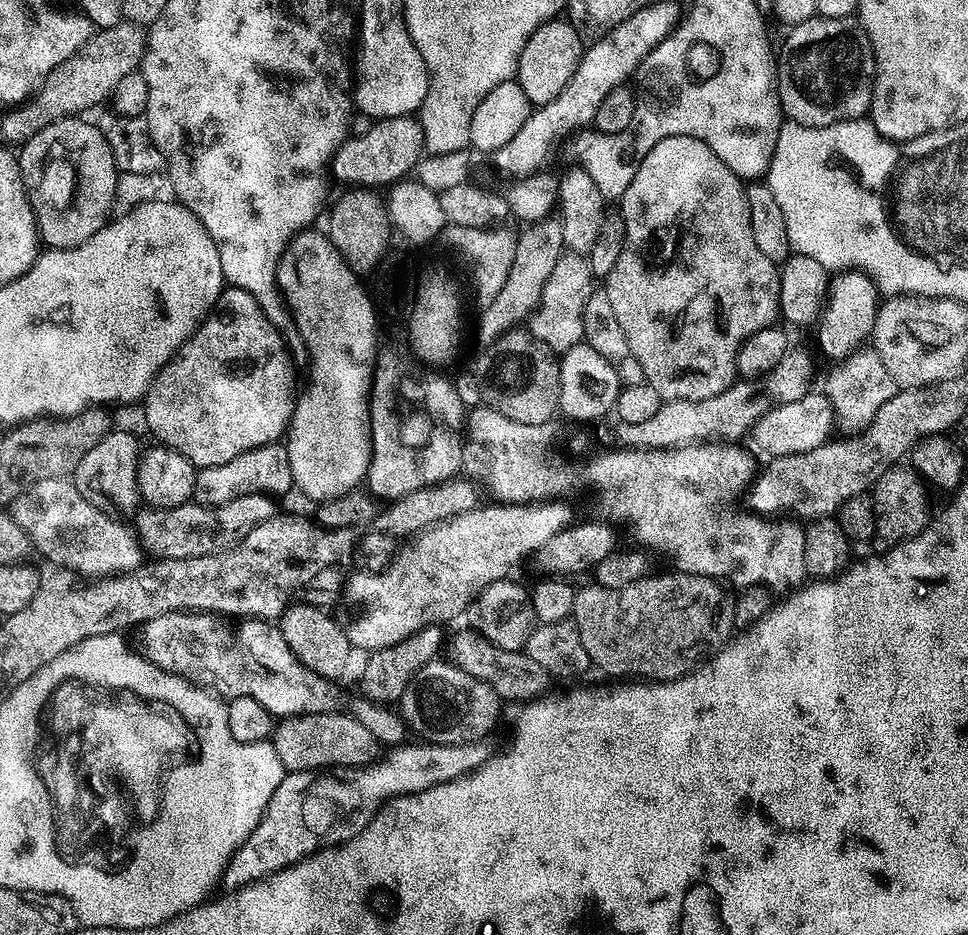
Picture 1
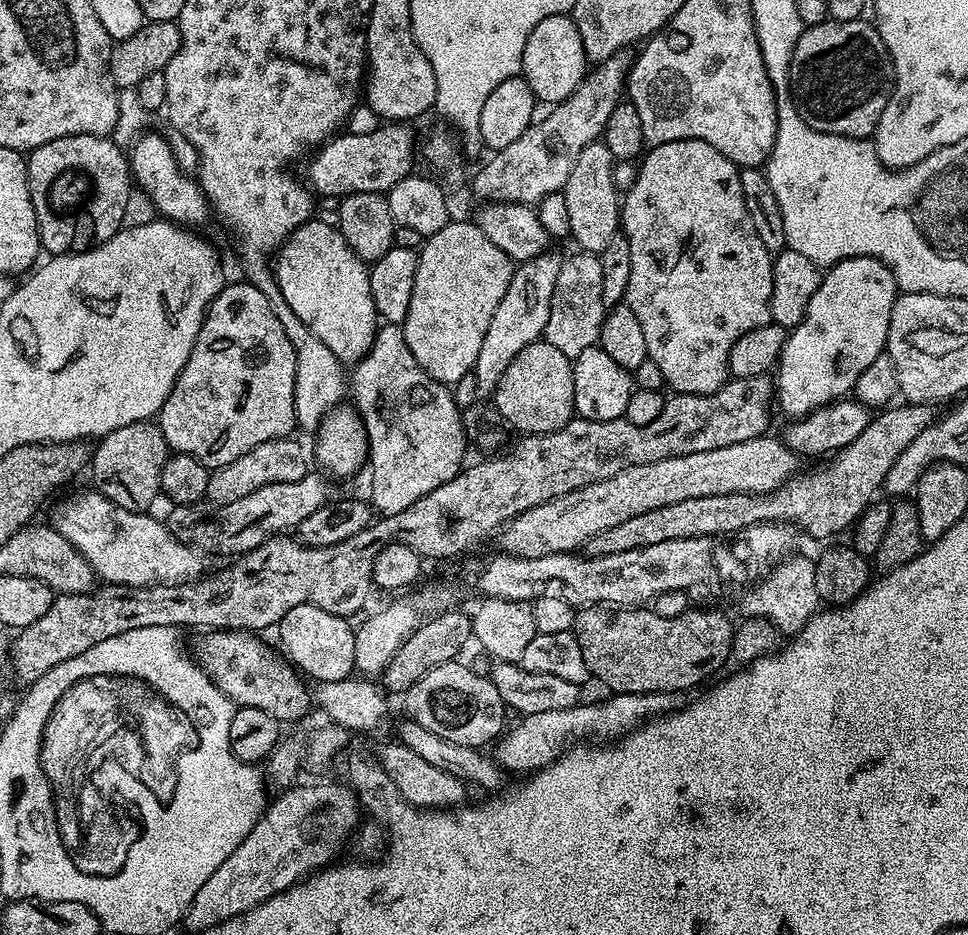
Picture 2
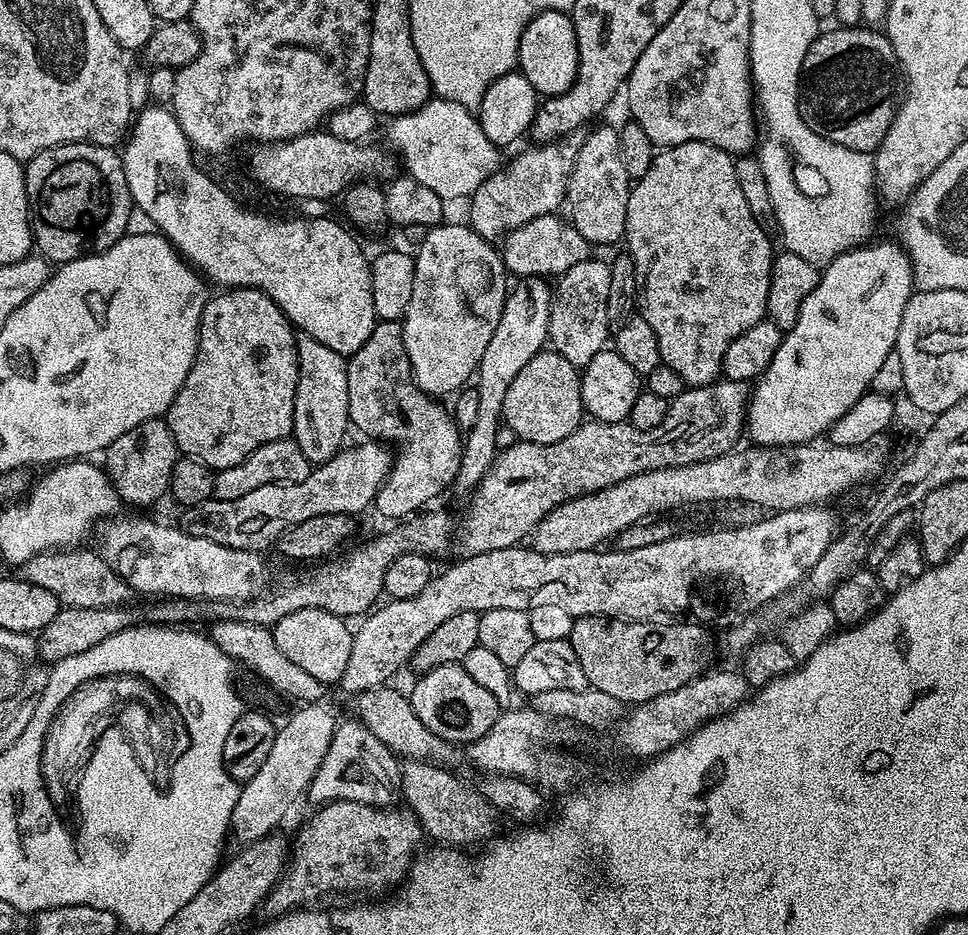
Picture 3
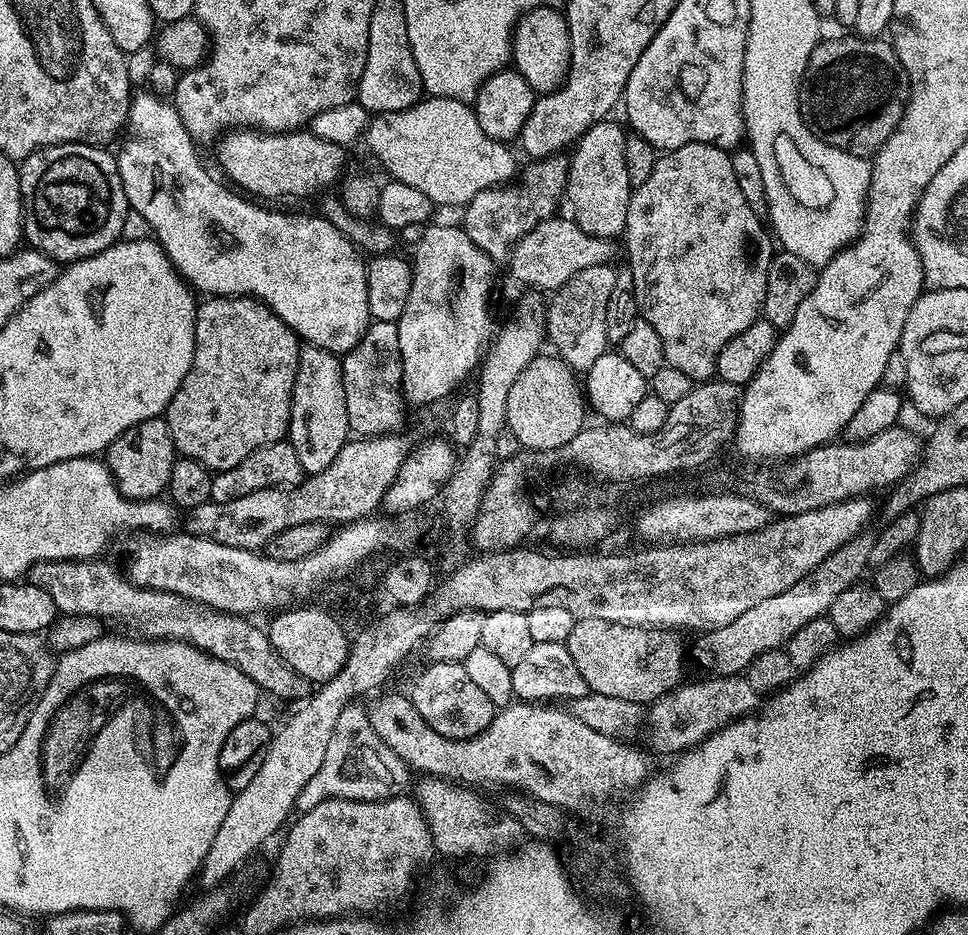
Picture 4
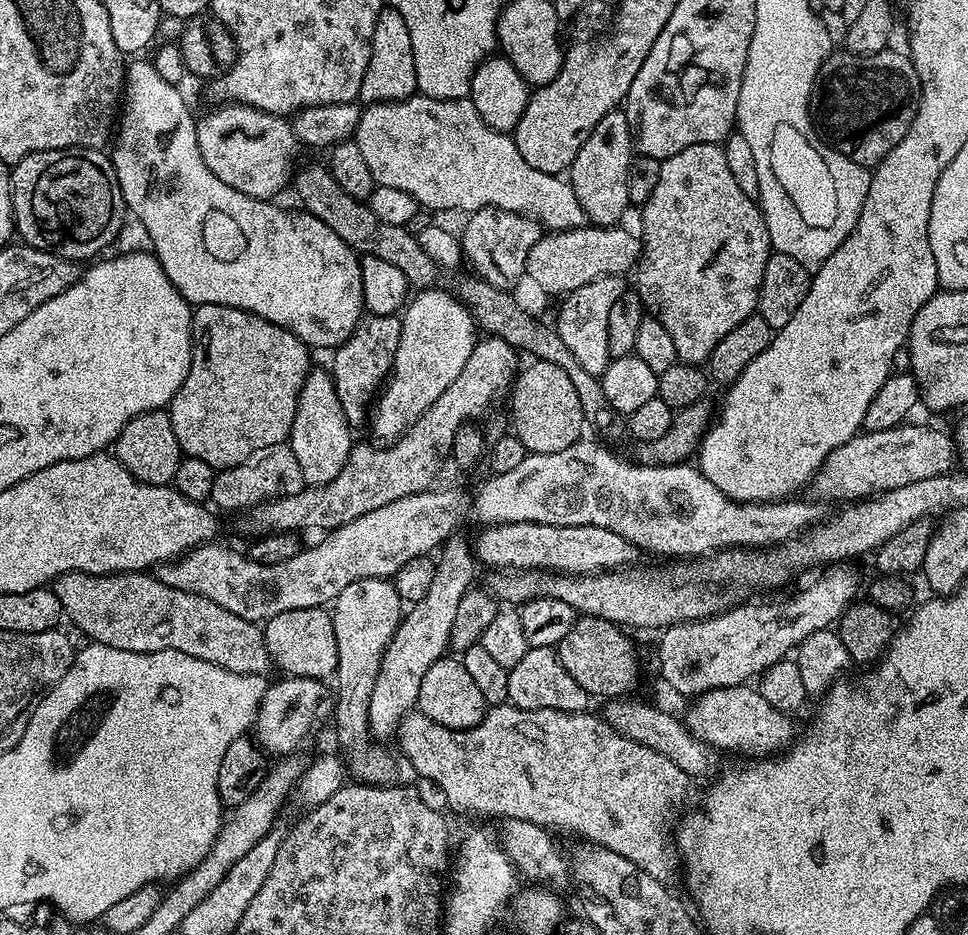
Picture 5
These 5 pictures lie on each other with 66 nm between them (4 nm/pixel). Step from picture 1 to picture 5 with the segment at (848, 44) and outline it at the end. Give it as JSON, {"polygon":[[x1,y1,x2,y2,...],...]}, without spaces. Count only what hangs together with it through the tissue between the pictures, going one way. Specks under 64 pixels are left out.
{"polygon":[[847,50,833,51,832,55,825,60,819,72,816,73,816,83,810,92,810,119,817,133,836,151,869,170,875,169,876,165,882,162,882,158,886,158,886,154,890,154,890,150,894,150,894,146,898,146,900,139,910,130,910,126,916,117,916,109,920,107,920,79,914,70,911,59,903,51,900,51,901,53,892,51,875,52,869,56,858,56]]}

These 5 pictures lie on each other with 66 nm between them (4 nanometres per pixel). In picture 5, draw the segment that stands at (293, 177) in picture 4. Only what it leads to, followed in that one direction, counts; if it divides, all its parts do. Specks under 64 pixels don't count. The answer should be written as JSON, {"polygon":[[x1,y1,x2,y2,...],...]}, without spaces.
{"polygon":[[224,102,216,107,220,108,206,113,204,117,201,115,196,121,196,137,198,138,198,150,202,154,202,162,206,162,210,174,222,178,226,186,234,186,234,190,250,198,266,201,276,198,284,187,286,189,289,187,294,175,294,165,297,163,298,141,291,123,285,117,275,116,245,104]]}

